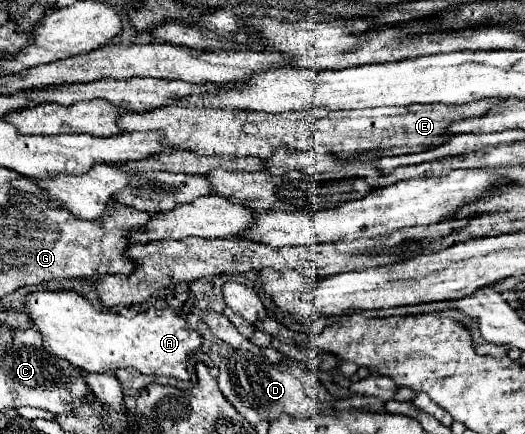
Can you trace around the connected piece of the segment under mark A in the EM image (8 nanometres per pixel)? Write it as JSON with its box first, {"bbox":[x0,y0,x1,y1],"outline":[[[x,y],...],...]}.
{"bbox":[24,291,202,381],"outline":[[[32,291],[24,299],[24,313],[42,333],[46,351],[90,373],[114,373],[122,367],[134,367],[144,375],[166,375],[190,381],[186,361],[202,343],[200,335],[172,309],[160,311],[150,307],[128,319],[118,313],[98,311],[76,291]]]}

